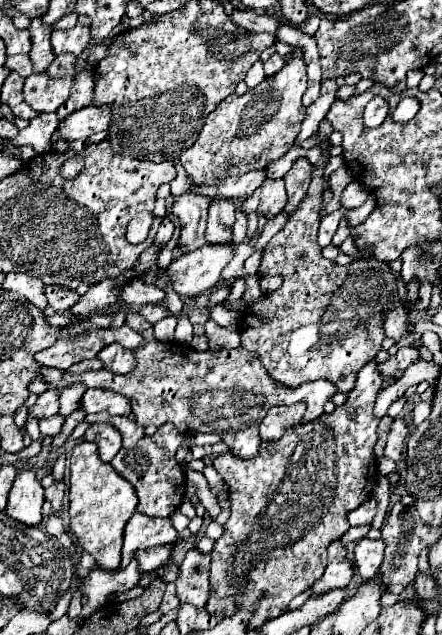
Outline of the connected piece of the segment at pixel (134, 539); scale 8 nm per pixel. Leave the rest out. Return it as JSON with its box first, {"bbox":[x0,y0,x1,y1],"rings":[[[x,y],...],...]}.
{"bbox":[121,514,177,568],"rings":[[[133,514],[127,520],[125,534],[123,534],[123,558],[121,558],[121,568],[125,568],[133,552],[137,548],[151,550],[163,544],[171,544],[177,538],[177,530],[173,528],[169,518],[149,518],[145,514]]]}

